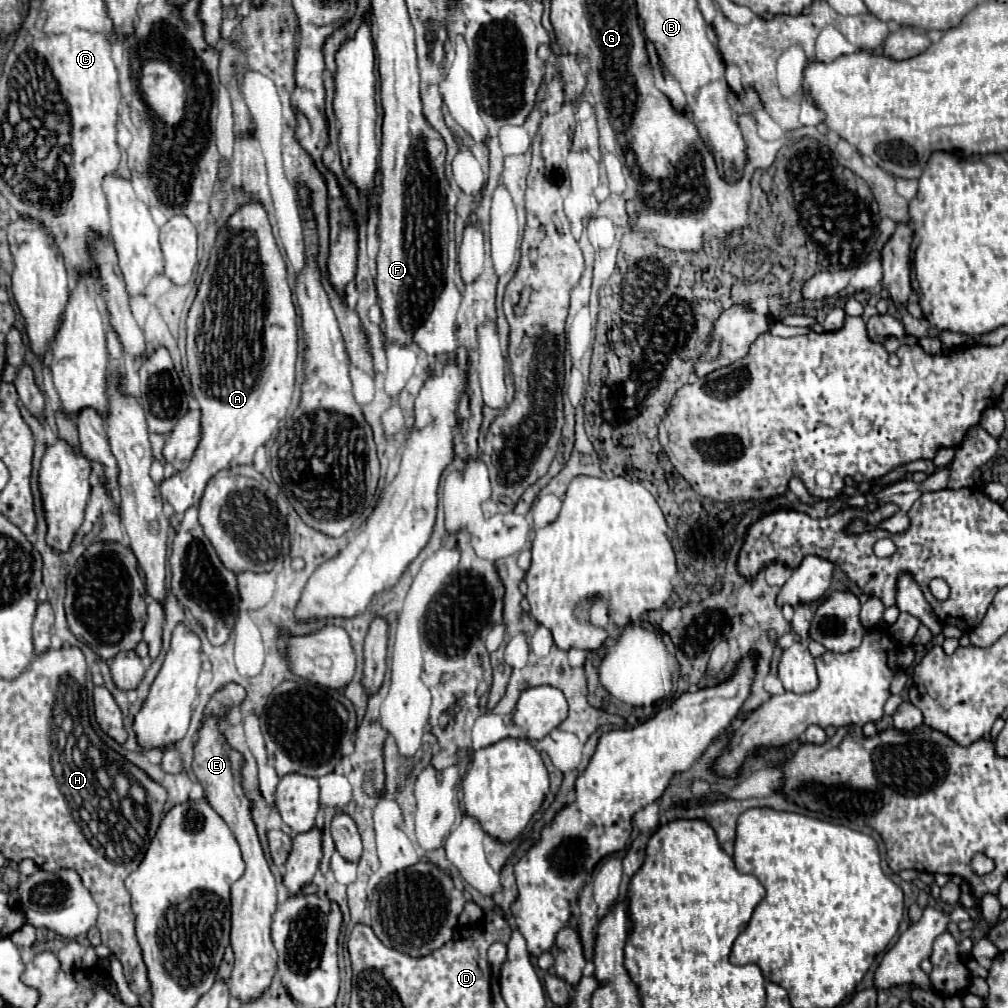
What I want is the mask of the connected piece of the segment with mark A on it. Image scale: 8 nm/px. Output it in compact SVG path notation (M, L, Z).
M251 199L251 203L241 205L219 229L209 255L209 265L201 277L197 297L187 315L187 367L193 395L201 405L203 437L189 467L173 473L173 477L167 477L157 485L161 499L167 501L175 513L185 513L189 507L199 505L203 489L215 473L253 463L255 449L271 439L291 405L295 359L297 315L287 283L285 261L275 243L265 207Z

